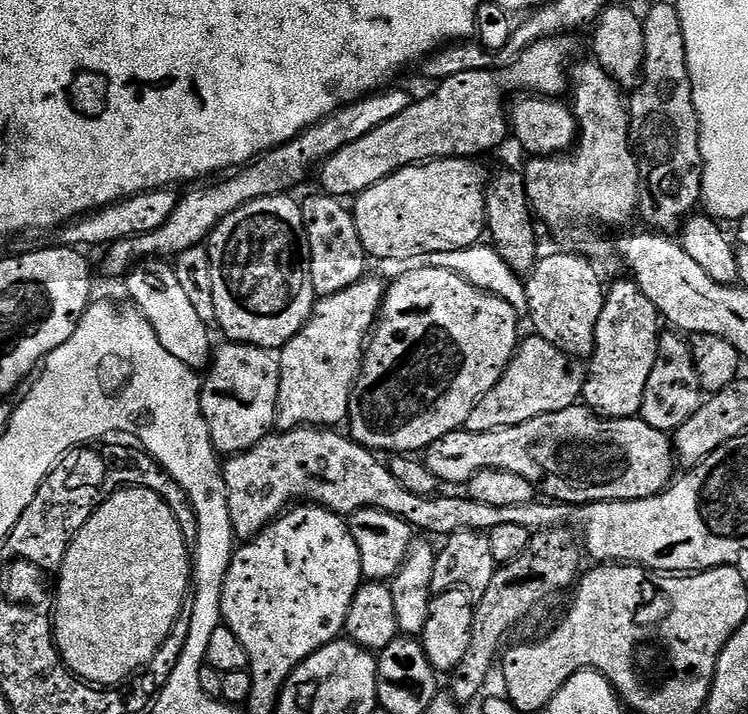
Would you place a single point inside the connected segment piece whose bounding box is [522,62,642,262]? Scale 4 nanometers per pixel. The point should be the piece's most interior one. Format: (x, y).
(596, 184)

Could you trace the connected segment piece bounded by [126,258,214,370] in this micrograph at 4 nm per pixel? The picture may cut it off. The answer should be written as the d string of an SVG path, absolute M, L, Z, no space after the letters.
M157 258L144 260L135 265L126 277L128 296L147 324L152 327L158 342L162 342L162 350L174 354L178 362L193 370L207 369L212 363L214 343L210 333L210 325L198 318L186 289L178 283L175 267L167 259Z

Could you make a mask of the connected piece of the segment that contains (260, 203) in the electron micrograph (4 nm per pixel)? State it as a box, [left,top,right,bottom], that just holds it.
[206,194,318,350]

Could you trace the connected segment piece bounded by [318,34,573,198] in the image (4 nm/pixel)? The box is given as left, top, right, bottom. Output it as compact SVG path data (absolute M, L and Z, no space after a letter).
M565 34L534 42L504 66L501 72L483 68L454 74L439 81L433 87L436 89L425 100L417 99L409 108L402 110L398 118L382 122L378 130L370 130L370 134L358 138L358 142L342 146L338 154L319 165L320 184L324 187L321 189L329 196L355 198L370 190L370 186L411 164L429 160L476 158L479 152L498 147L510 136L506 100L504 104L507 92L560 98L565 95L564 91L569 91L570 80L566 69L573 63L572 39L571 35Z

